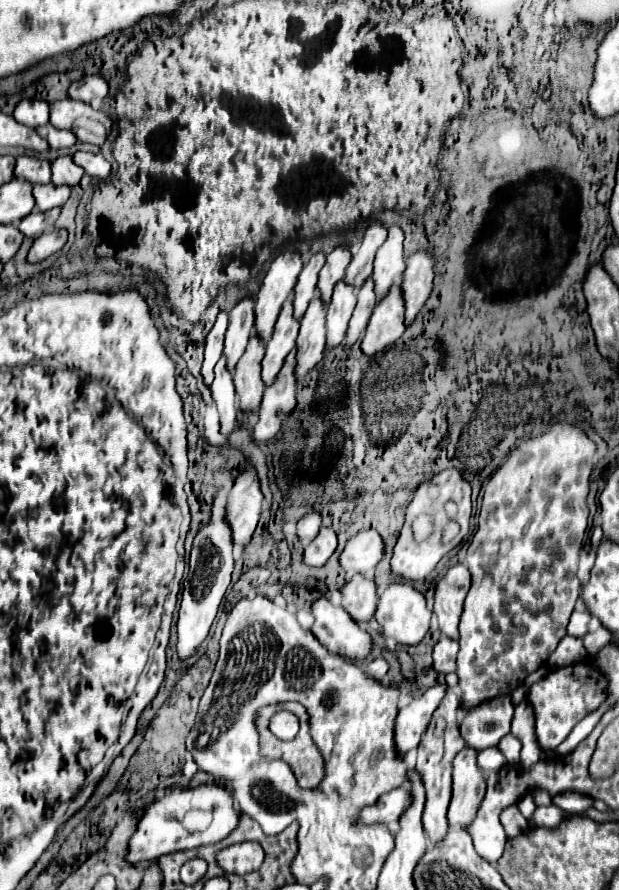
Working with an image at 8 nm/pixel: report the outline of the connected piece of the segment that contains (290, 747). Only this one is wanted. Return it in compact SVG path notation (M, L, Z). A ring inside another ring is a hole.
M280 702L280 704L264 706L264 708L260 708L260 710L256 712L256 720L254 720L254 722L256 722L256 730L258 730L258 734L260 734L260 754L262 754L264 758L270 758L270 760L284 760L284 762L292 768L292 772L294 772L294 776L296 776L296 780L298 780L298 784L300 784L302 788L310 788L310 790L318 788L318 784L320 784L322 778L324 778L324 758L322 758L320 750L316 748L314 740L312 740L312 736L310 736L310 724L308 724L308 712L306 712L306 708L304 708L302 704L298 704L298 702ZM278 710L288 710L288 712L296 714L296 716L300 718L300 732L298 732L298 736L296 736L292 742L282 742L282 740L278 740L278 738L268 730L268 718L270 718L274 712L278 712Z

